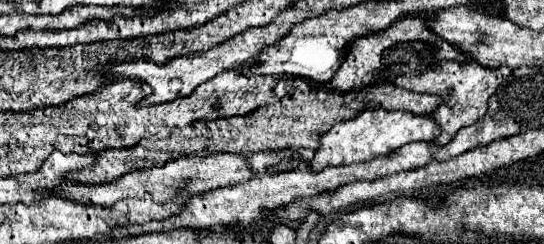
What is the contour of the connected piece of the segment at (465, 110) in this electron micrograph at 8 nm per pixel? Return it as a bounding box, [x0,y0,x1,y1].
[380,61,512,145]

